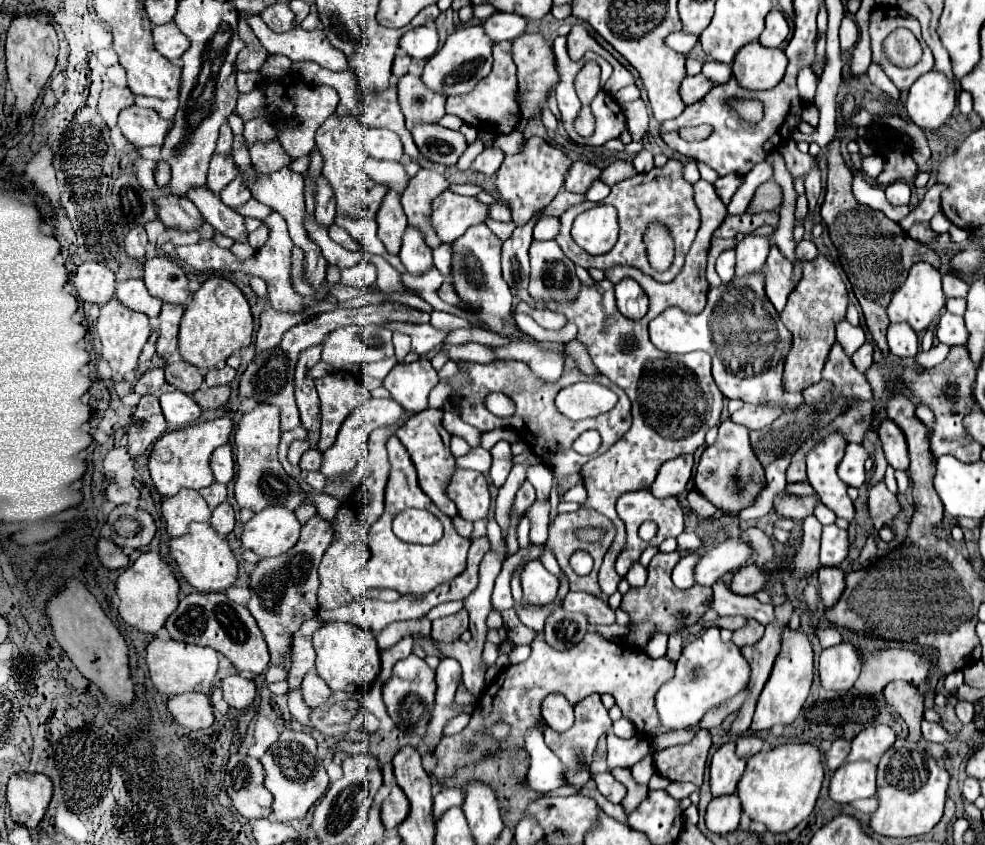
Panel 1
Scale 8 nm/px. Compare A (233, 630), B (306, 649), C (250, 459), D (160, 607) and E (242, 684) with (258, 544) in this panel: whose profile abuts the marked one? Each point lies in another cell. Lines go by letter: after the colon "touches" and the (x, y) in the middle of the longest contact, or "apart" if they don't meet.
A: apart
B: apart
C: touches (275, 505)
D: apart
E: apart

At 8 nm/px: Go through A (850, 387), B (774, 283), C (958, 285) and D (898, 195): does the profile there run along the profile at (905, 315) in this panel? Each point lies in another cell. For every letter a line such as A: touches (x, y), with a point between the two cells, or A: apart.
A: apart
B: apart
C: touches (942, 288)
D: apart

